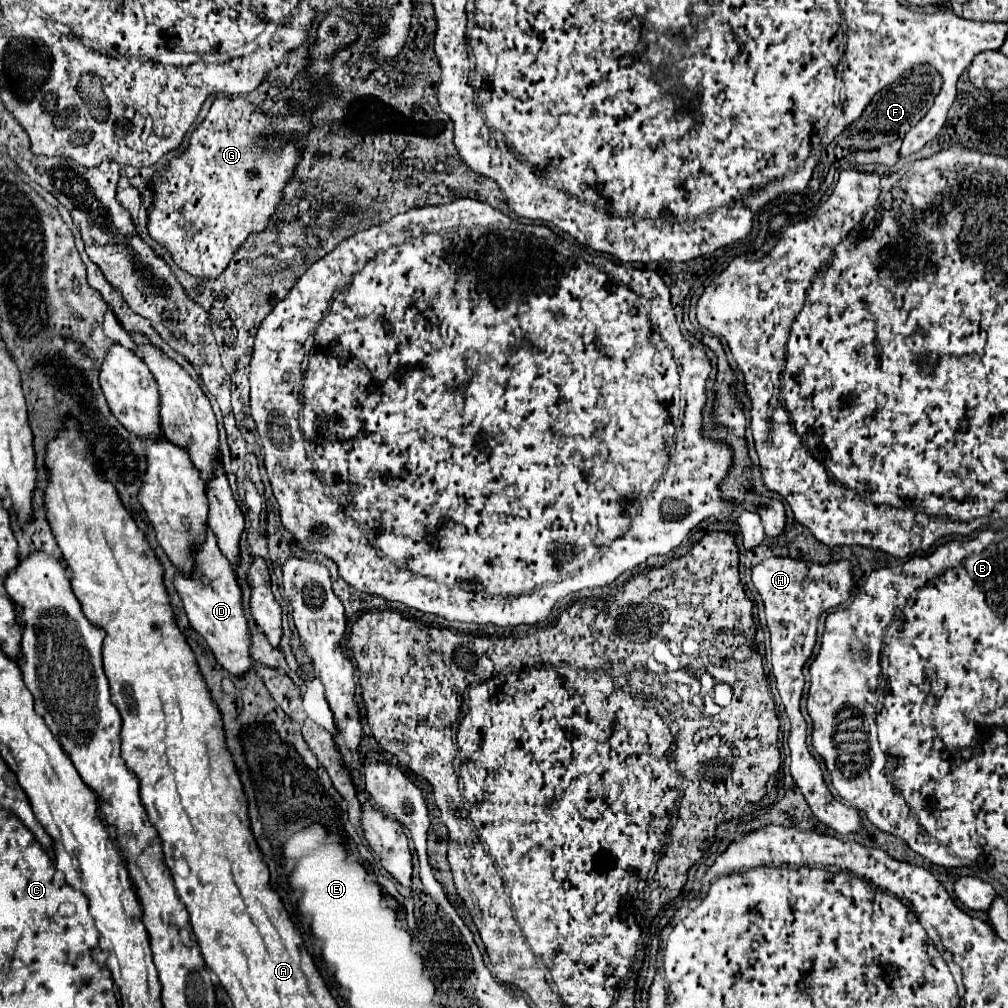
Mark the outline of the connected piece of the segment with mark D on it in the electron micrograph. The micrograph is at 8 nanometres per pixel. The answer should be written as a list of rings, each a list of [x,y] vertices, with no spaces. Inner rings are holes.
[[[212,530],[208,532],[206,542],[202,544],[202,548],[198,548],[198,554],[194,558],[196,558],[196,568],[192,578],[186,578],[184,574],[180,576],[180,572],[174,578],[190,626],[204,636],[208,648],[216,656],[216,662],[224,670],[228,670],[234,676],[244,676],[252,668],[252,656],[250,656],[248,620],[242,608],[242,590],[236,582],[234,572],[230,570],[228,560],[216,546],[216,536],[212,534]]]

